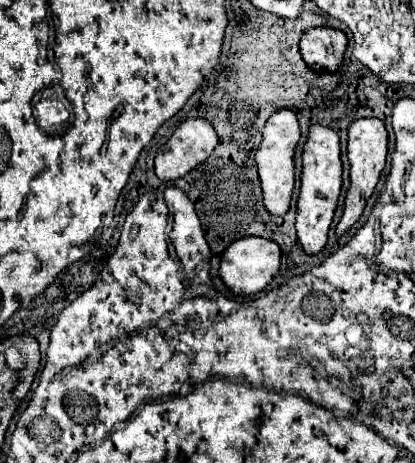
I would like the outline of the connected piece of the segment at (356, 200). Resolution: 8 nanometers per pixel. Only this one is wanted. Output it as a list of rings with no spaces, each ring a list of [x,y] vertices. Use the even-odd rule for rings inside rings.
[[[358,118],[348,126],[348,160],[350,160],[350,188],[344,202],[344,214],[336,226],[336,236],[344,236],[346,230],[360,218],[366,200],[372,196],[376,182],[380,178],[380,172],[386,164],[386,144],[388,134],[384,128],[384,122],[378,118]]]

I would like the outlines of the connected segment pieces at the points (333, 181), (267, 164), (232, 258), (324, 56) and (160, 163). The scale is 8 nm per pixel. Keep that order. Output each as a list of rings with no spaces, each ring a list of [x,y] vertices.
[[[314,124],[308,130],[308,140],[302,152],[302,176],[300,176],[300,196],[298,196],[298,214],[296,214],[296,232],[302,248],[308,254],[318,254],[328,238],[328,228],[338,204],[342,188],[342,162],[340,162],[340,144],[338,134],[328,128]]]
[[[280,108],[276,110],[262,128],[262,142],[256,148],[256,166],[262,184],[264,208],[274,216],[284,216],[290,206],[292,190],[294,190],[294,150],[300,140],[300,126],[296,114],[292,110]]]
[[[246,236],[244,240],[232,242],[226,250],[224,256],[220,258],[220,278],[222,282],[230,288],[232,294],[244,296],[244,294],[254,294],[266,288],[266,284],[272,280],[272,276],[280,270],[280,246],[272,240],[258,238],[258,236]]]
[[[310,28],[300,38],[300,54],[304,62],[316,72],[336,72],[342,66],[342,58],[348,46],[348,38],[342,30],[334,28]]]
[[[188,118],[174,130],[170,140],[156,154],[154,172],[164,182],[182,178],[204,162],[216,144],[218,136],[208,120]]]

